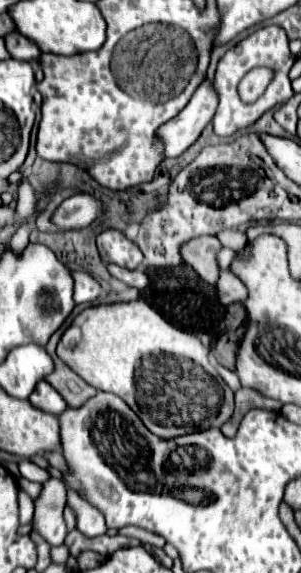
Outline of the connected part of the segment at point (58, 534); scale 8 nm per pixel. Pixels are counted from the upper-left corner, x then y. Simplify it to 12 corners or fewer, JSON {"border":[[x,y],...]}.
{"border":[[59,479],[41,483],[33,531],[49,545],[67,535],[67,489]]}

